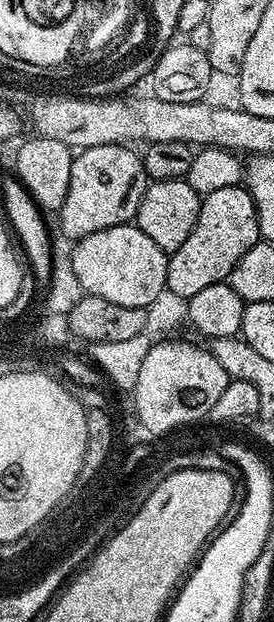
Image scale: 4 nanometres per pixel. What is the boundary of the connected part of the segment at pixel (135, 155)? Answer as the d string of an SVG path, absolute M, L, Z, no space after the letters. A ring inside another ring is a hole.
M122 143L82 148L71 160L69 193L57 212L58 230L72 241L101 229L130 224L141 205L149 180L138 150Z

